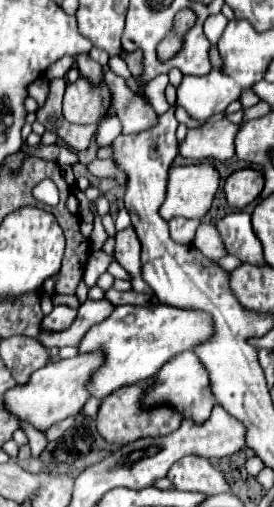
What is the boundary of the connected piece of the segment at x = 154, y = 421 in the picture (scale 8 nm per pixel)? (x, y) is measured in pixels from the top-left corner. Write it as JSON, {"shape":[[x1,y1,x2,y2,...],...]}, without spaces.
{"shape":[[152,378,136,386,122,386,120,390,112,392,108,398,102,400,96,416,96,424,104,440,112,444,128,444,146,436,166,436,180,426,184,416,178,410,168,410,168,406,156,406,156,410,140,410,140,394,148,390,148,382,152,382]]}

